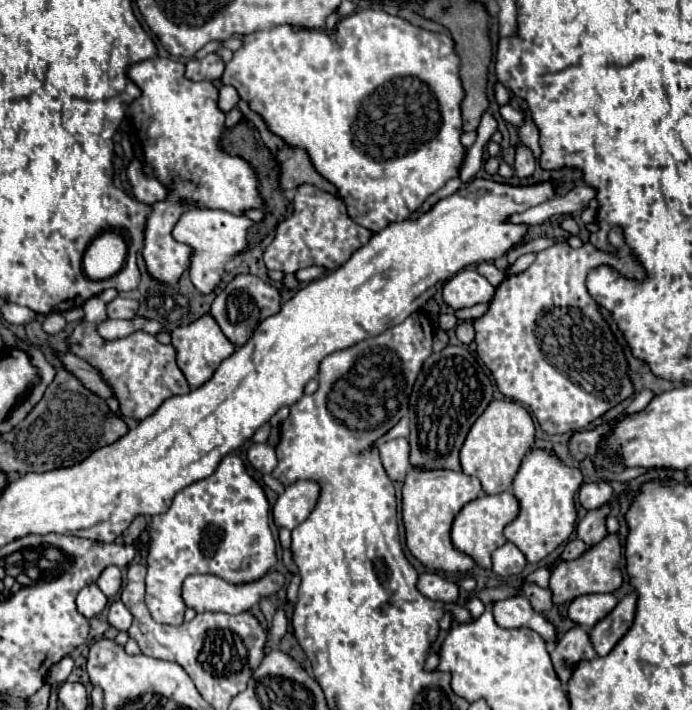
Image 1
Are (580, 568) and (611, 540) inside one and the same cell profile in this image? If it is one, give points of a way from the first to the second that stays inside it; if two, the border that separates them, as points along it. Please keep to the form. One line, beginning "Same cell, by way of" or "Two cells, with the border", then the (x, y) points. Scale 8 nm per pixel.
Same cell, by way of (584, 563)

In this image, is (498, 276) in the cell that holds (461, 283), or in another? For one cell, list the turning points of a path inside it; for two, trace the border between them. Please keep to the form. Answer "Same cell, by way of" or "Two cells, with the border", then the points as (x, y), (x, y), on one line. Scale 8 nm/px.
Two cells, with the border (475, 266), (476, 270), (496, 288)

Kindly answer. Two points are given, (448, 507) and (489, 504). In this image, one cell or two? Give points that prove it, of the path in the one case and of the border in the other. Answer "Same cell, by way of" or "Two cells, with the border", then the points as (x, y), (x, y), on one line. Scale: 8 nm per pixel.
Two cells, with the border (455, 547), (451, 541), (451, 527), (455, 520), (455, 515), (461, 511), (463, 505), (473, 501), (473, 499), (477, 499), (483, 493)

